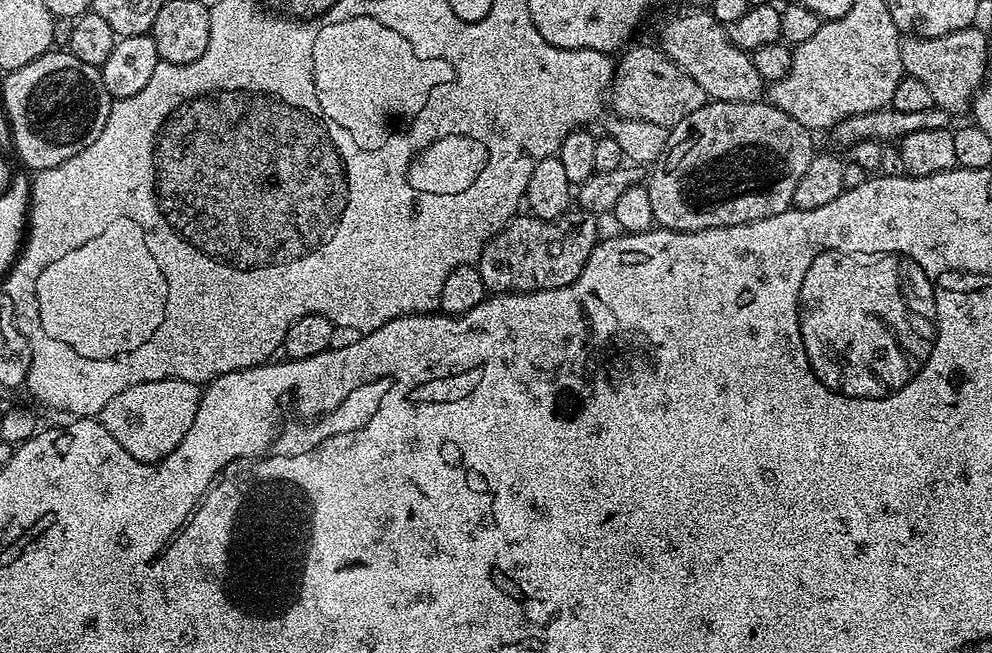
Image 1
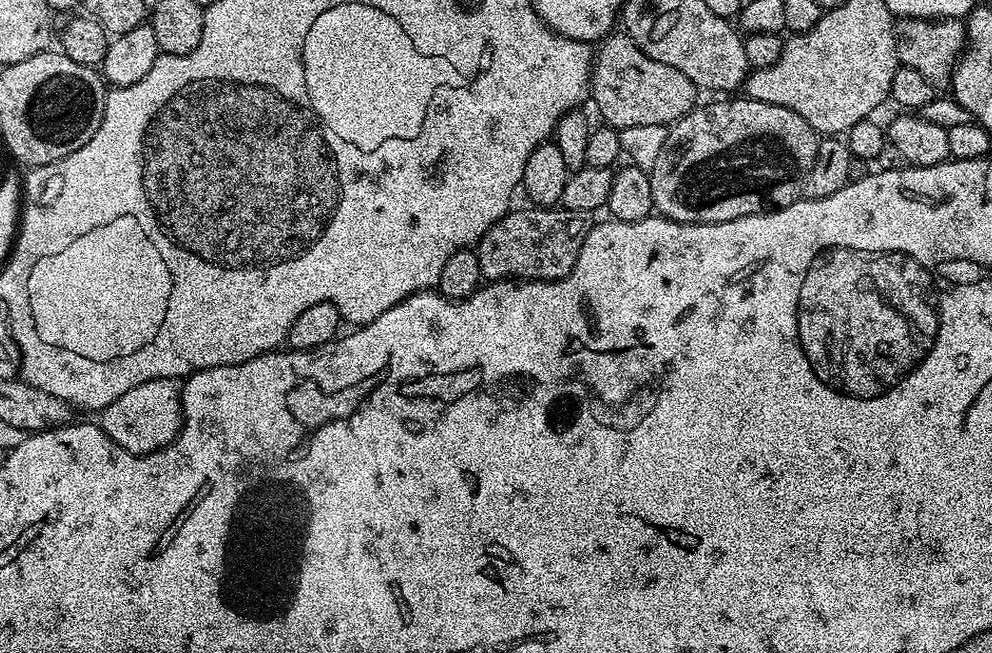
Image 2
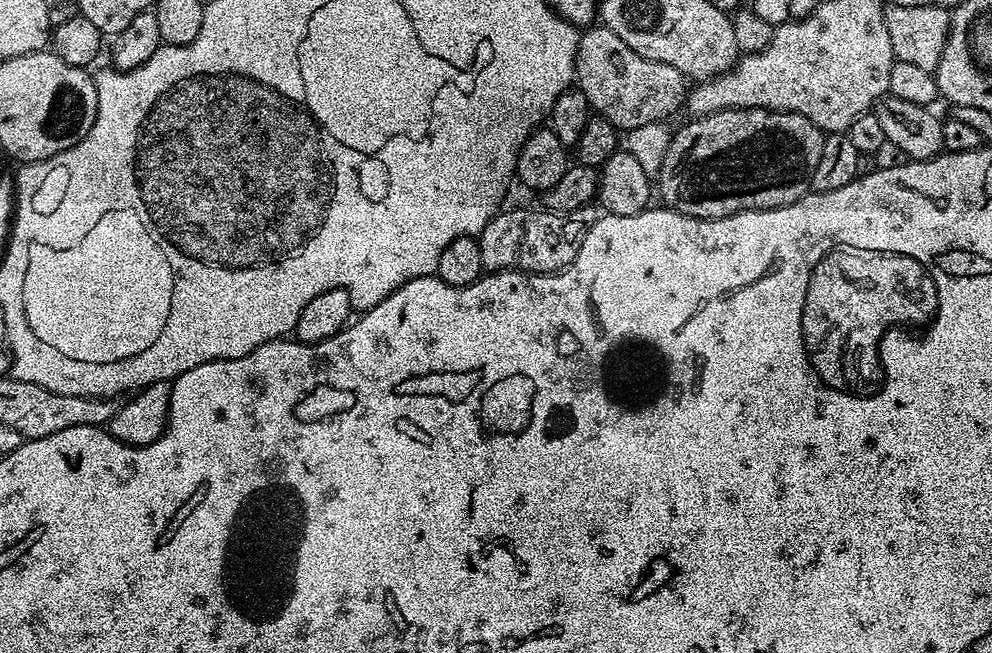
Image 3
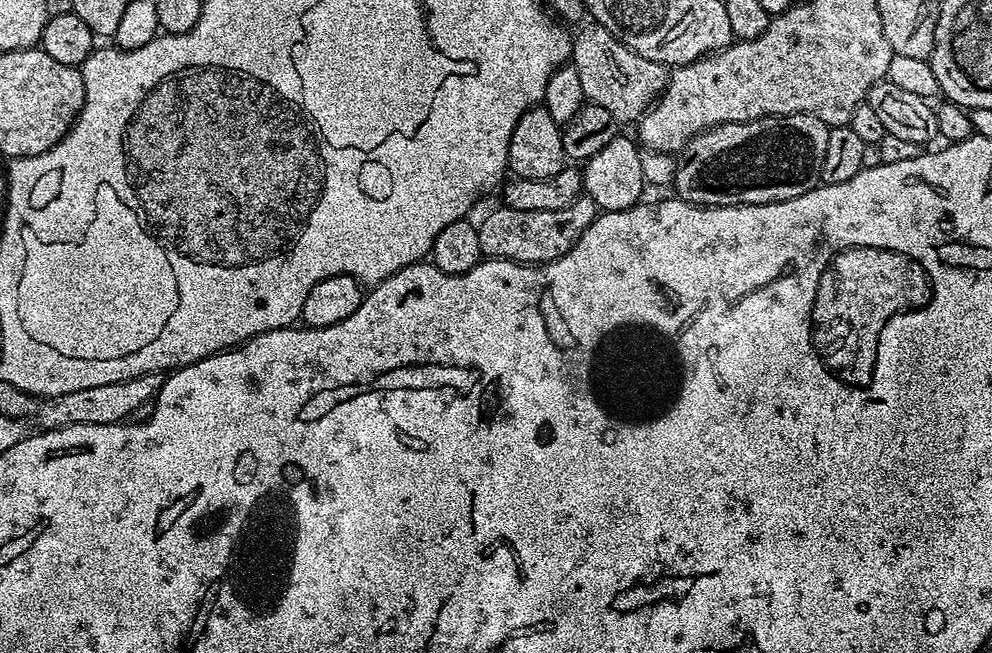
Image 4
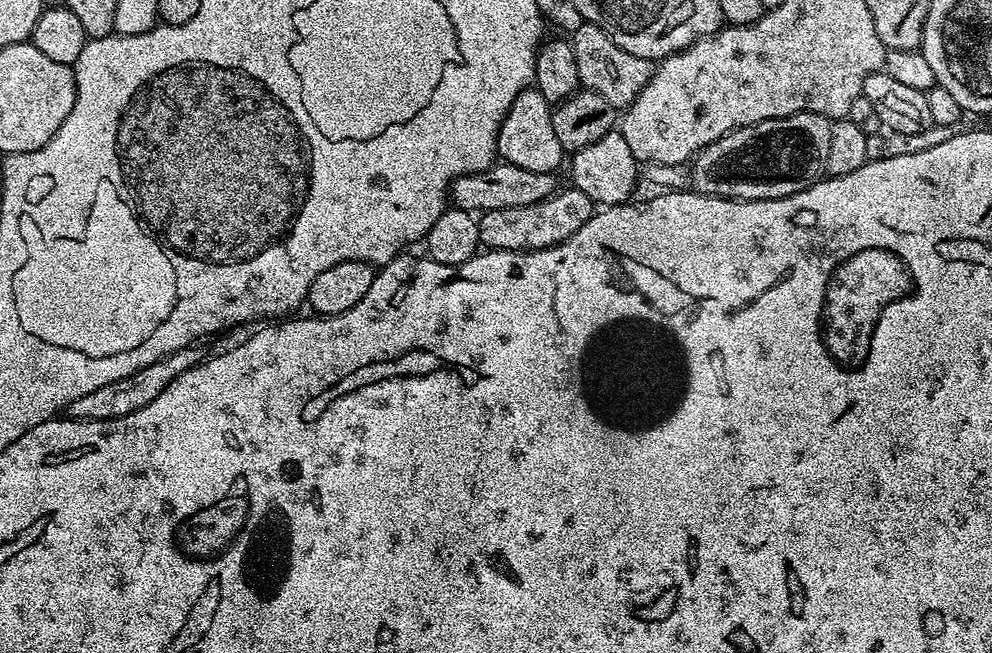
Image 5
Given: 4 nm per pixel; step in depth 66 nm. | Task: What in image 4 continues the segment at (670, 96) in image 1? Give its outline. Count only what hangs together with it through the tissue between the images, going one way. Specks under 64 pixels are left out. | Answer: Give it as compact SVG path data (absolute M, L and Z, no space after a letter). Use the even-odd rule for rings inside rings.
M595 22L589 25L575 33L570 57L570 64L576 68L582 82L584 99L589 104L602 106L617 123L635 123L660 99L668 84L669 69L658 62L650 62L650 58L642 58L642 54L630 50L602 25Z

